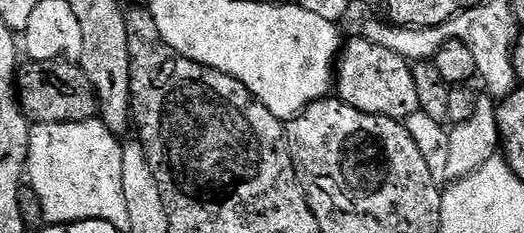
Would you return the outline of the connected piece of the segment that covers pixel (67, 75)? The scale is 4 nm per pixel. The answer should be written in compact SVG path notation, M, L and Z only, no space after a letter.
M47 60L46 62L26 61L17 71L16 89L19 91L19 105L30 123L63 124L64 122L87 122L98 113L97 94L91 80L82 72L76 62L64 60Z

